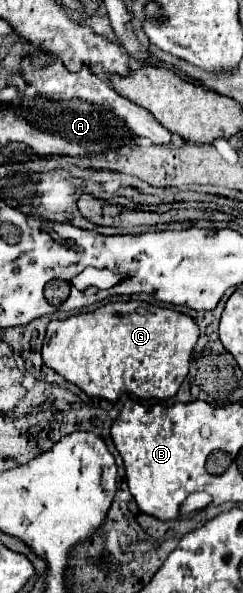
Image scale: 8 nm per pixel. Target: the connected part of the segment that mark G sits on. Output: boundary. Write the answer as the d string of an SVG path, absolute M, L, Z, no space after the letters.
M140 300L108 302L106 306L100 306L94 312L50 322L42 346L42 358L48 368L56 370L62 378L76 384L88 396L106 398L110 402L116 402L122 394L168 400L176 396L182 380L188 376L188 364L198 336L198 324L194 322L194 318L182 312L158 308Z

